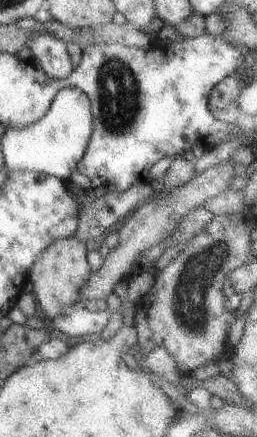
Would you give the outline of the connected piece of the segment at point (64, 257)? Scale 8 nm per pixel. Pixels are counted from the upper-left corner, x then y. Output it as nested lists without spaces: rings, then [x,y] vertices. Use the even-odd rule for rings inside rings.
[[[69,235],[69,237],[51,241],[39,253],[39,257],[31,263],[31,267],[27,271],[27,290],[32,294],[34,300],[37,301],[43,316],[50,319],[67,311],[65,307],[69,307],[69,305],[73,305],[77,301],[77,291],[87,281],[89,273],[85,243],[75,239],[73,235]]]

